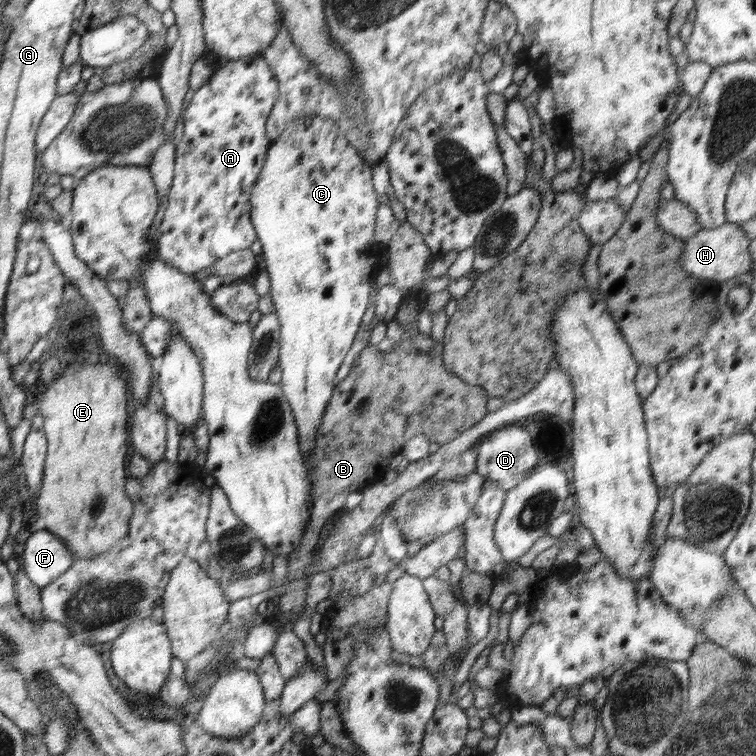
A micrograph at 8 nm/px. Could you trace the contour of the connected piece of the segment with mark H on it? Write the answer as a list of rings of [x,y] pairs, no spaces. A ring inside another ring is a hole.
[[[726,222],[715,229],[700,229],[698,233],[684,240],[681,266],[691,276],[721,284],[736,277],[736,275],[740,275],[740,273],[748,274],[753,270],[754,260],[748,252],[750,241],[750,238],[744,234],[744,230],[736,223]]]

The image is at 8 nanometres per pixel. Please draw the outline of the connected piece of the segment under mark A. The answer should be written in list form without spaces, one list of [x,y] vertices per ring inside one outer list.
[[[260,54],[248,55],[229,61],[224,67],[218,67],[214,76],[204,86],[193,92],[190,103],[184,112],[184,133],[176,145],[174,180],[170,182],[168,204],[166,204],[166,211],[164,212],[162,222],[160,222],[160,227],[156,231],[157,252],[162,262],[178,268],[180,272],[194,274],[210,266],[220,258],[227,256],[230,252],[250,248],[250,245],[256,242],[256,231],[254,231],[254,225],[250,221],[250,212],[252,212],[250,194],[252,194],[252,186],[256,184],[256,178],[258,178],[258,174],[260,174],[260,170],[262,170],[262,166],[264,166],[264,162],[267,160],[270,140],[266,138],[266,121],[270,111],[273,109],[274,103],[276,103],[277,96],[278,80],[276,80],[274,72],[272,72],[272,69]]]

